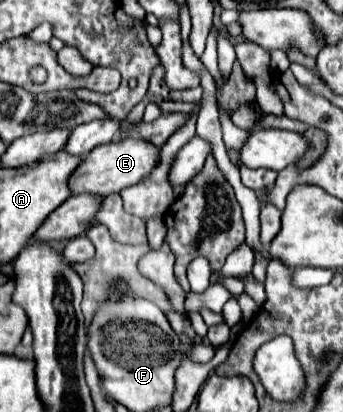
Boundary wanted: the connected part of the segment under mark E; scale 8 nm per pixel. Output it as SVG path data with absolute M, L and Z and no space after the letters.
M127 138L127 140L117 140L109 144L101 144L93 148L81 164L75 168L75 172L69 176L67 184L73 196L77 194L93 194L93 196L109 196L115 192L121 192L127 186L137 184L143 176L155 168L155 162L159 160L157 148L151 146L151 142L141 140L141 138Z

